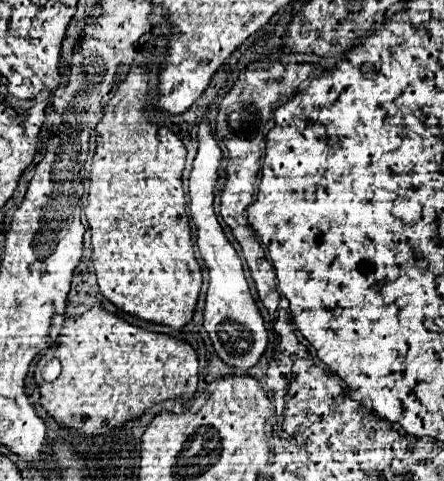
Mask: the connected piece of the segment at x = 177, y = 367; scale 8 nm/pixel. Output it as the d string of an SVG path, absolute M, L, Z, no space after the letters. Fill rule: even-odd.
M99 307L75 317L73 325L65 329L57 345L53 347L53 357L57 357L63 367L55 383L45 383L45 379L41 377L41 369L47 363L47 359L39 359L35 365L35 381L41 393L41 407L61 427L73 429L75 433L85 437L103 435L117 425L133 421L141 417L147 409L151 409L155 403L161 403L165 399L191 399L197 389L199 361L195 349L189 343L163 333L151 333L141 327L129 325L121 317L107 313Z

